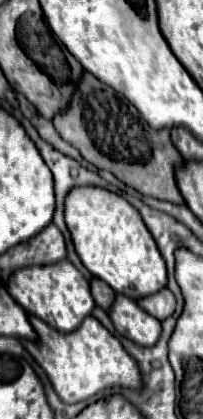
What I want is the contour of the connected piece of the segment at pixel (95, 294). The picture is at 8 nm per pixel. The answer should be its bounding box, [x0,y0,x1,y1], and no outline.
[90,278,116,310]

